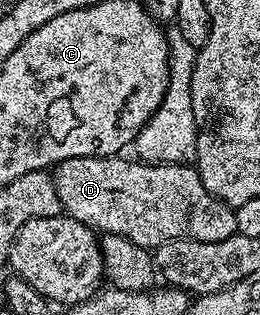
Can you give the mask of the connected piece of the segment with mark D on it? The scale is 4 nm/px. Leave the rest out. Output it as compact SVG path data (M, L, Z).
M92 155L56 164L51 174L62 212L98 233L118 235L146 249L180 239L223 241L237 234L236 210L207 193L196 166L121 158Z

